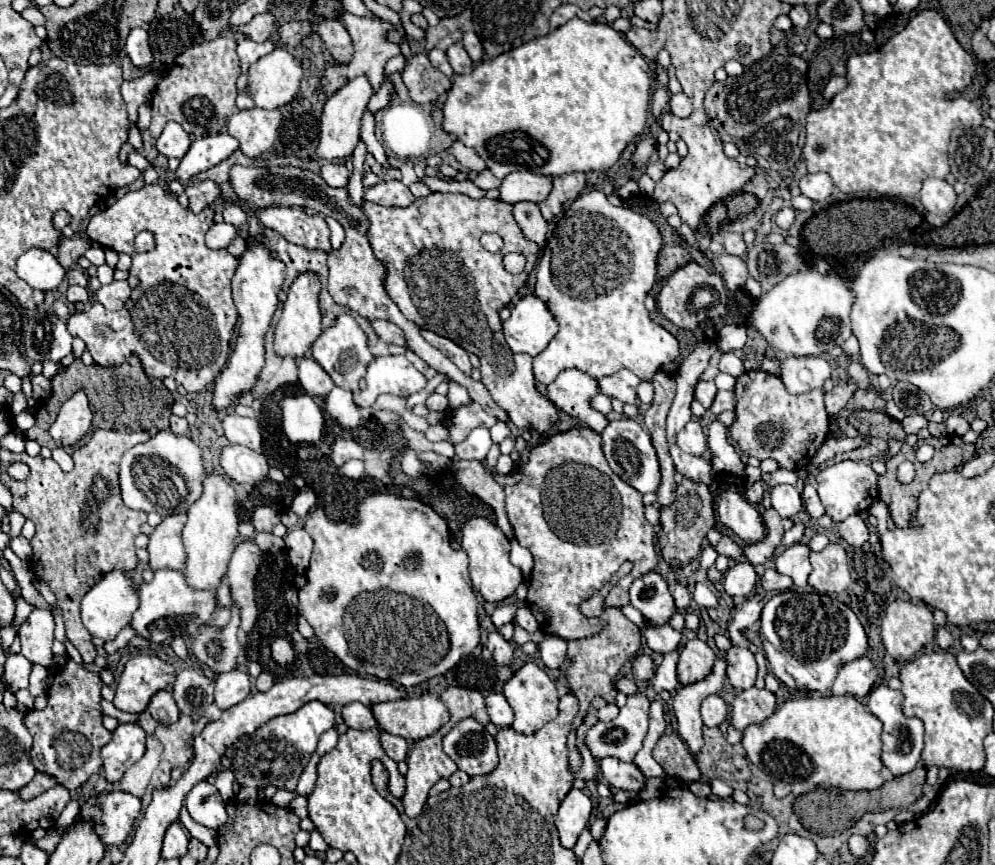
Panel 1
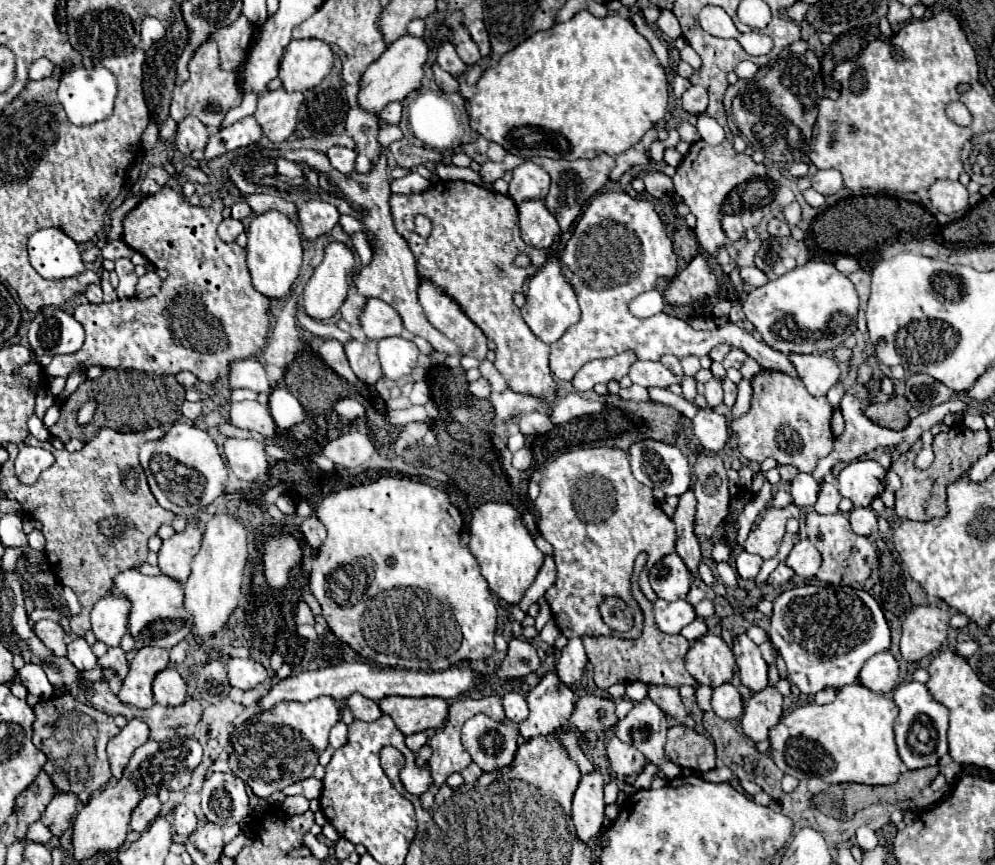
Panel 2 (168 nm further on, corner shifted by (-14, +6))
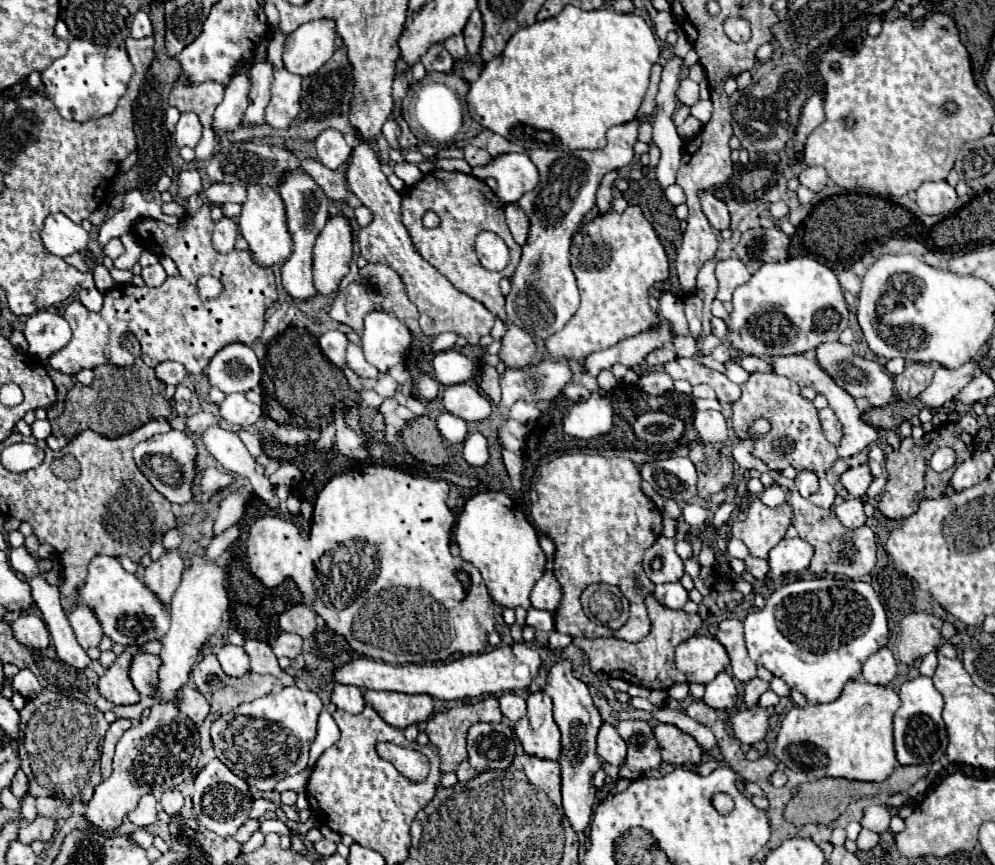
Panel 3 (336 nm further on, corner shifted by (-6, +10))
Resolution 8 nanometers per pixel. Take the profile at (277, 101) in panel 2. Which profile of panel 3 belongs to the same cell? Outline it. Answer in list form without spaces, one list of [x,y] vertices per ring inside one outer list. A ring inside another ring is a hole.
[[[285,66],[275,72],[271,86],[271,102],[265,110],[265,120],[273,128],[287,128],[299,114],[301,98],[301,76],[291,74]]]

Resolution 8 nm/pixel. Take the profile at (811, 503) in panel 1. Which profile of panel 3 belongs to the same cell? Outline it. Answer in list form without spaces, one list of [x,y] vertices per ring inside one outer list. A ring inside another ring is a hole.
[[[823,482],[821,488],[819,488],[819,492],[813,494],[809,500],[811,500],[811,504],[815,504],[815,506],[819,506],[819,508],[831,508],[831,506],[835,504],[835,496],[837,496],[835,488],[833,488],[831,484]]]

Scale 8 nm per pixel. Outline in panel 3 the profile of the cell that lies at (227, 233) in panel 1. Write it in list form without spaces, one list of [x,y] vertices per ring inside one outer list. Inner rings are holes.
[[[221,218],[213,230],[213,248],[221,254],[227,254],[235,248],[237,224],[231,218]]]

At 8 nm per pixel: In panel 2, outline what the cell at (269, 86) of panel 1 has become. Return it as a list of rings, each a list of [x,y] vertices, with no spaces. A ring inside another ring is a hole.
[[[291,40],[279,64],[279,80],[287,92],[313,90],[331,70],[333,52],[321,40]]]

